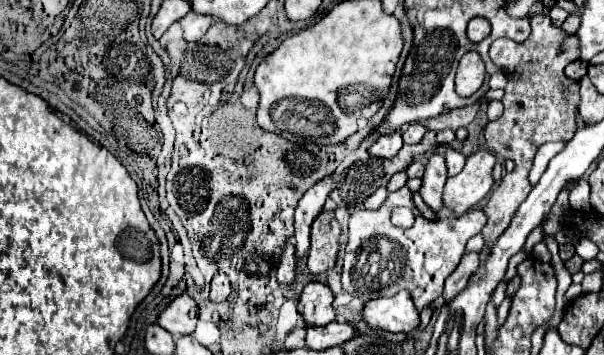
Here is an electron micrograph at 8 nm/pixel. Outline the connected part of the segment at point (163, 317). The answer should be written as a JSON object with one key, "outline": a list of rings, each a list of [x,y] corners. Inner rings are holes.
{"outline":[[[182,293],[174,301],[170,301],[170,305],[158,317],[158,323],[174,337],[194,333],[196,321],[198,321],[198,305],[188,293]]]}

